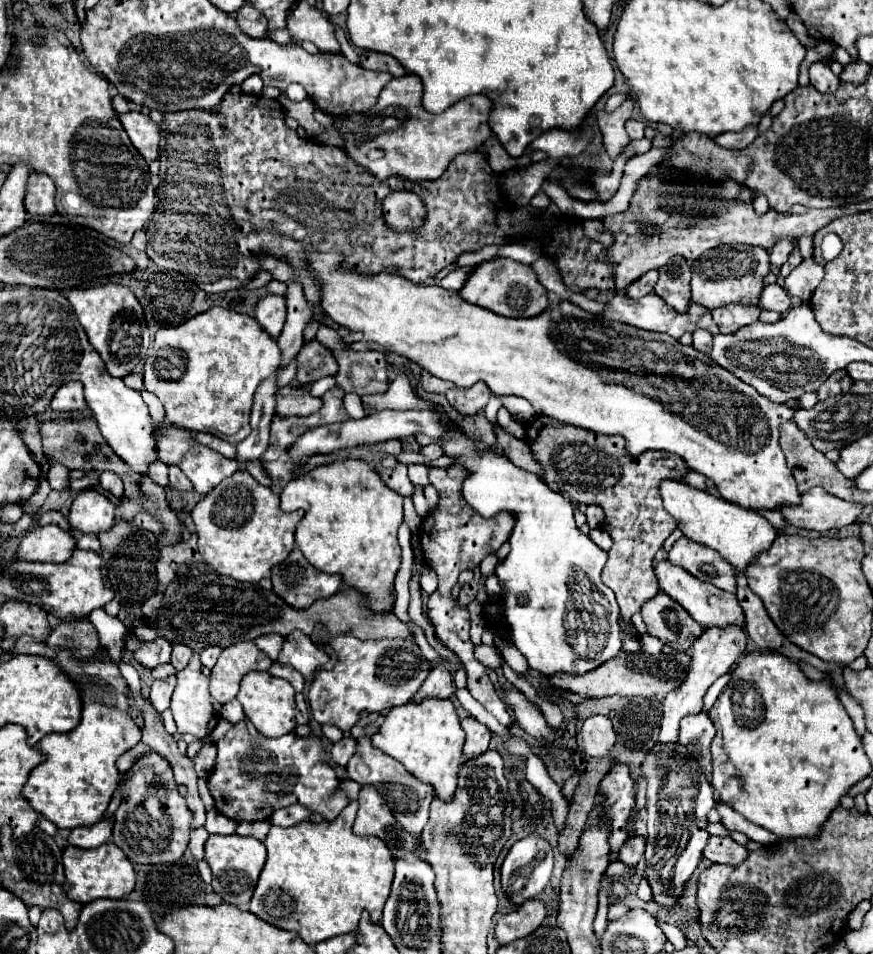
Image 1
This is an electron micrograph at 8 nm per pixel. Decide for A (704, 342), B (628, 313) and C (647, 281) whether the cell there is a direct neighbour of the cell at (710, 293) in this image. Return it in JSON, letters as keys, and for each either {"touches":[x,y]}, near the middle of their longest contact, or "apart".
{"A":"apart","B":{"touches":[701,306]},"C":"apart"}

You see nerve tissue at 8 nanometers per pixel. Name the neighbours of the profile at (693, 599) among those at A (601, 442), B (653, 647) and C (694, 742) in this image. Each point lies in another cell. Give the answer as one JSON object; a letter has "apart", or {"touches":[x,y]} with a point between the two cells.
{"A":{"touches":[656,579]},"B":"apart","C":"apart"}

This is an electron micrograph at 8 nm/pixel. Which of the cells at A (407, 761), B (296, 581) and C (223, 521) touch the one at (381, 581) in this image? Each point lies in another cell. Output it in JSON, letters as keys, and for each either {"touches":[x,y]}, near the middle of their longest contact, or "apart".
{"A":"apart","B":{"touches":[317,568]},"C":{"touches":[291,510]}}

